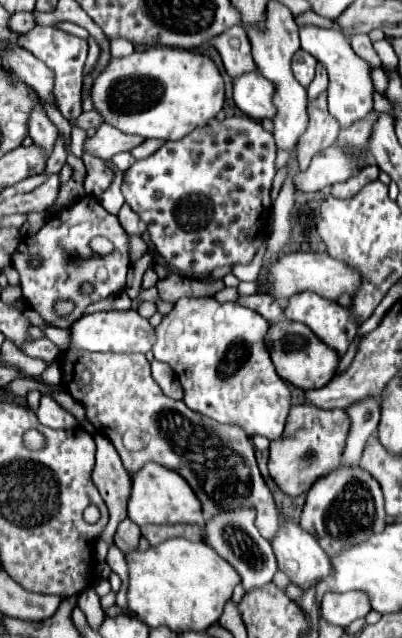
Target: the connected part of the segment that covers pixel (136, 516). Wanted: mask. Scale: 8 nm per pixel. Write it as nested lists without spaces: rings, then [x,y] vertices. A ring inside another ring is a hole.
[[[145,464],[139,474],[133,476],[133,490],[129,498],[129,518],[137,526],[145,524],[203,524],[203,510],[191,486],[169,468],[161,464]]]

